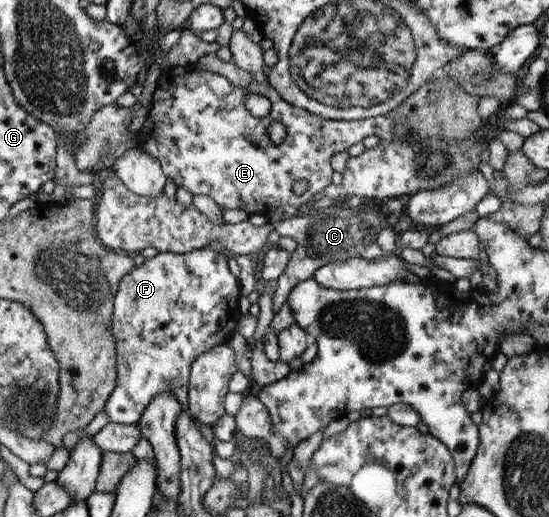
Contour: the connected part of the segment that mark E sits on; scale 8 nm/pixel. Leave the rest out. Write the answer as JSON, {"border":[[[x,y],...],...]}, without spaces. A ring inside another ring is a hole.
{"border":[[[195,63],[182,66],[163,67],[158,77],[151,106],[147,113],[147,126],[142,126],[136,135],[135,149],[143,149],[160,166],[162,173],[177,188],[187,190],[191,196],[206,195],[220,210],[237,209],[246,215],[268,216],[279,206],[291,205],[300,209],[303,204],[330,184],[330,158],[335,153],[345,152],[351,145],[364,137],[388,137],[392,120],[376,116],[361,120],[325,120],[295,107],[280,98],[271,87],[252,80],[245,87],[235,87],[231,81],[209,69],[197,69]],[[258,93],[270,101],[266,117],[253,117],[245,108],[245,97]],[[271,122],[281,122],[285,126],[285,138],[274,145],[268,137],[267,128]],[[305,181],[307,189],[298,197],[293,195],[293,183]]]}

